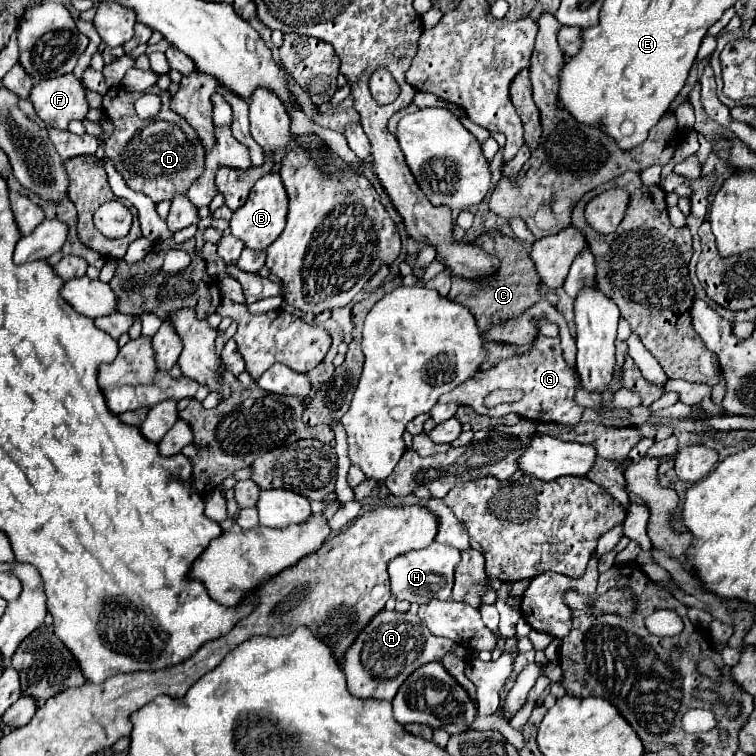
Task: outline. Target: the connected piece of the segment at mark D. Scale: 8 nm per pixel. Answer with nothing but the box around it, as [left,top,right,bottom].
[103,85,205,203]

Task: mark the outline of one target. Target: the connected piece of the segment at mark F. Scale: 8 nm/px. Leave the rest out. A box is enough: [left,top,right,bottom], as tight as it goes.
[29,73,89,129]

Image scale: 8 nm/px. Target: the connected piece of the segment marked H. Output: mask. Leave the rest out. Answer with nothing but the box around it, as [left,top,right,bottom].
[389,541,461,603]

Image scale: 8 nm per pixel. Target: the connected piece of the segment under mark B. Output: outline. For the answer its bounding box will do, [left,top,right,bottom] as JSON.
[231,173,287,251]

